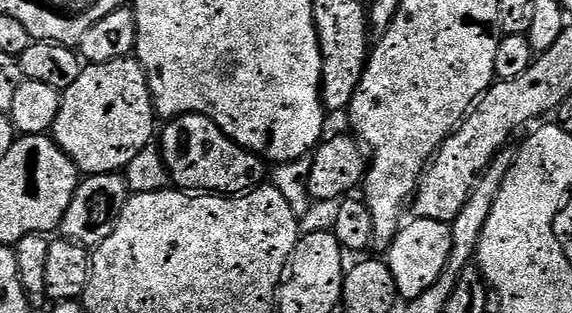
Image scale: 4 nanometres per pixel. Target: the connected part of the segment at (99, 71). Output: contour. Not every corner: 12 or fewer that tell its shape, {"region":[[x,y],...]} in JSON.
{"region":[[135,57],[87,64],[50,134],[89,176],[157,131]]}

